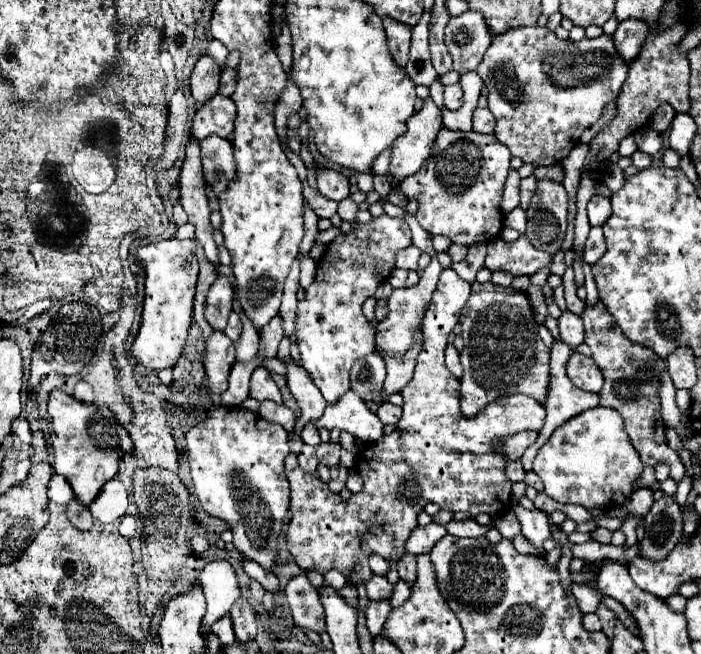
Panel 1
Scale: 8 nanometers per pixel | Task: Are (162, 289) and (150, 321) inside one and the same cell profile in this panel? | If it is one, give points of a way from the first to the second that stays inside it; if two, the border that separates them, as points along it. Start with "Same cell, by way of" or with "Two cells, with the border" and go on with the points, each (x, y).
Same cell, by way of (154, 305)

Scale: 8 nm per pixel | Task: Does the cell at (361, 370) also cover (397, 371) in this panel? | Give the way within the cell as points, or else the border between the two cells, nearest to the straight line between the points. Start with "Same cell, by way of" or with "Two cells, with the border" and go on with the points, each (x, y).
Two cells, with the border (384, 357), (387, 369), (387, 377), (384, 381), (384, 393), (386, 397)

